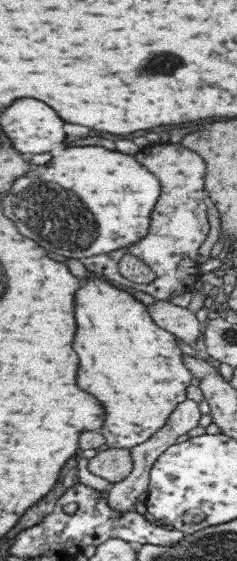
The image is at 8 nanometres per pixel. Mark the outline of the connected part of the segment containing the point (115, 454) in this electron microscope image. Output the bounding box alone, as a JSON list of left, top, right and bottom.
[86,448,131,485]

